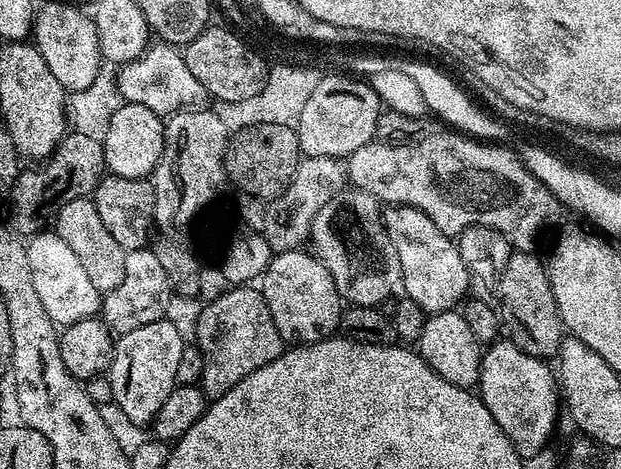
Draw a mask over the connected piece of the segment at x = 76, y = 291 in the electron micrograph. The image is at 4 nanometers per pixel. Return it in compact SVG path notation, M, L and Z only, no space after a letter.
M52 230L40 232L27 240L25 247L28 266L32 271L32 284L39 293L45 312L55 325L65 328L99 313L102 295L93 287L92 280L86 275L72 248L58 234Z

